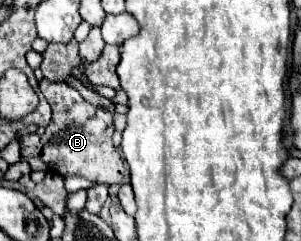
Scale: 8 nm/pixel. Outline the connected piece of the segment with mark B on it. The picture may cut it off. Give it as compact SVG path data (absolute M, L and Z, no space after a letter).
M40 80L42 94L52 106L52 120L42 136L26 134L22 138L22 154L24 156L38 156L48 168L62 178L66 176L80 176L100 184L120 184L126 172L126 162L112 146L114 122L112 110L104 106L94 106L84 100L84 96L66 82L50 82Z

